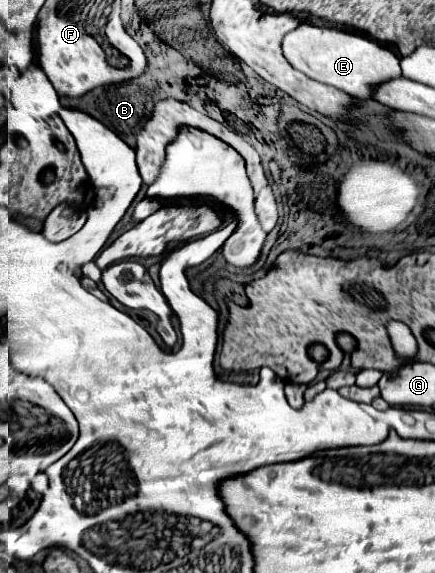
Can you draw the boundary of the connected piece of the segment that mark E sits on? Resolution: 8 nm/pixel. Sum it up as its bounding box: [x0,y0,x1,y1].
[282,23,400,103]

